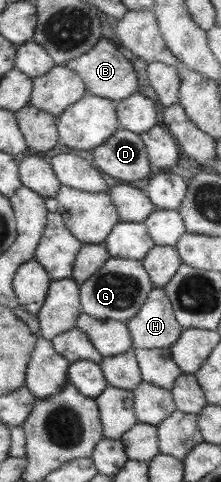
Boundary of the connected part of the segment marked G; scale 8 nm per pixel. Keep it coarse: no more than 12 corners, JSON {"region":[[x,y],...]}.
{"region":[[111,258],[81,285],[83,311],[127,322],[156,289],[142,260]]}

